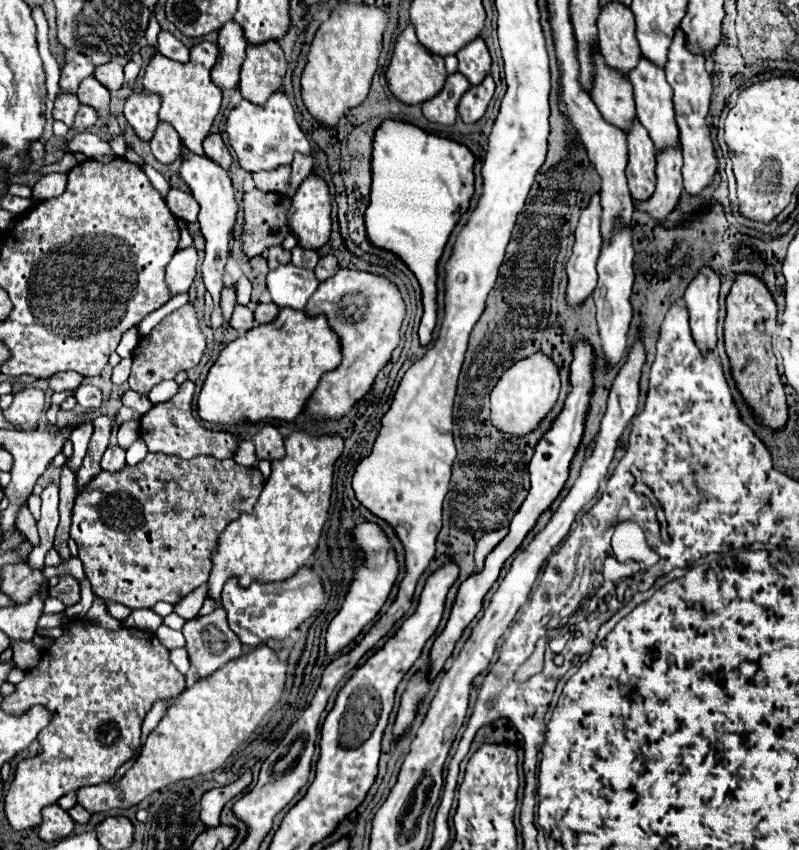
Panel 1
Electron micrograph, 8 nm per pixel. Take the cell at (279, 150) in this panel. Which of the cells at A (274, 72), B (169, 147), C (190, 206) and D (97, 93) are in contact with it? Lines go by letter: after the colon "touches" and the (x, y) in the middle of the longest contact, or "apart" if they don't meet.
A: touches (265, 101)
B: apart
C: apart
D: apart

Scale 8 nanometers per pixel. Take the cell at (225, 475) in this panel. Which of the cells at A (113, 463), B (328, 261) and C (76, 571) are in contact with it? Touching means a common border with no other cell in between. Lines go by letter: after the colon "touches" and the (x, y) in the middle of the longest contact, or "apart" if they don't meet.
A: touches (114, 470)
B: apart
C: touches (82, 566)

